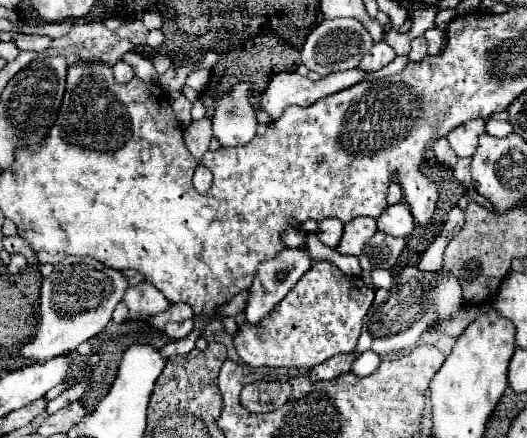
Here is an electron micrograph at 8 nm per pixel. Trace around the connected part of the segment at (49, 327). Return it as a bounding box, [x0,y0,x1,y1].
[18,258,128,362]

